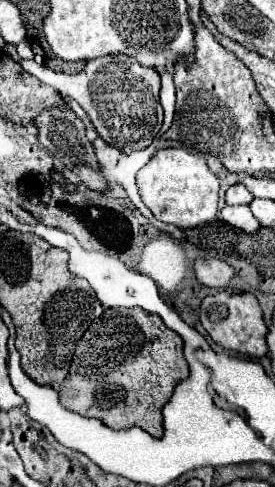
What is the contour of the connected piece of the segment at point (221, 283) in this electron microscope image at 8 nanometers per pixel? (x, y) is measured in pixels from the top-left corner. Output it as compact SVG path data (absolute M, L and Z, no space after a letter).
M198 258L194 272L196 278L208 288L228 288L230 280L236 276L236 270L218 258Z

